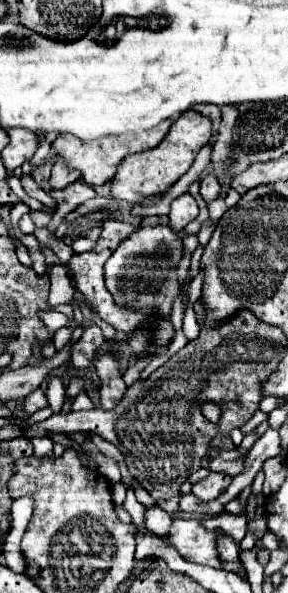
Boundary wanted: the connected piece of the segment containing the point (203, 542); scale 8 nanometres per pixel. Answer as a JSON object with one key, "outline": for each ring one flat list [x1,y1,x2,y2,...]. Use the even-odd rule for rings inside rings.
{"outline":[[176,519,162,539,190,563,220,567,216,537,218,531,206,531,198,519]]}

